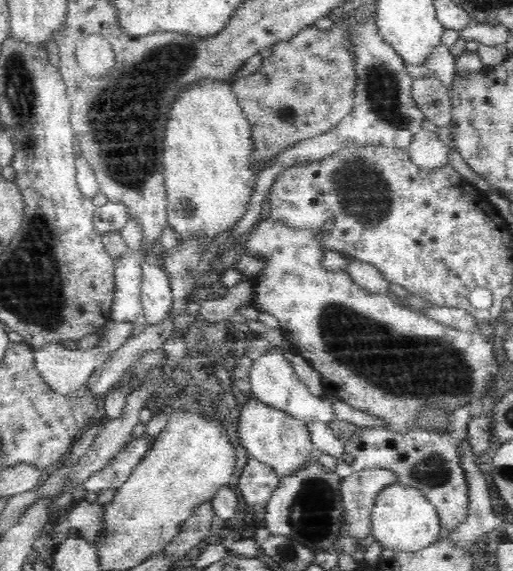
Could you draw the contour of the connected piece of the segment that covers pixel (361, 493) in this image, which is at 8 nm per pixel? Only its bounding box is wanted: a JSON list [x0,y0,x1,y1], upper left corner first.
[340,467,398,543]

